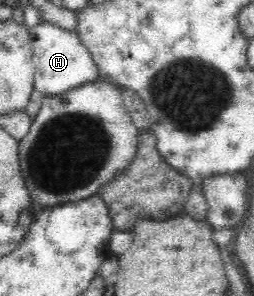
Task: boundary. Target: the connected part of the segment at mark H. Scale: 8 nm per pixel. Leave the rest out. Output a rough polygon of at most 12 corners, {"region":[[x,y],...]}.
{"region":[[49,21],[30,28],[34,89],[25,111],[45,95],[99,80],[77,31]]}

